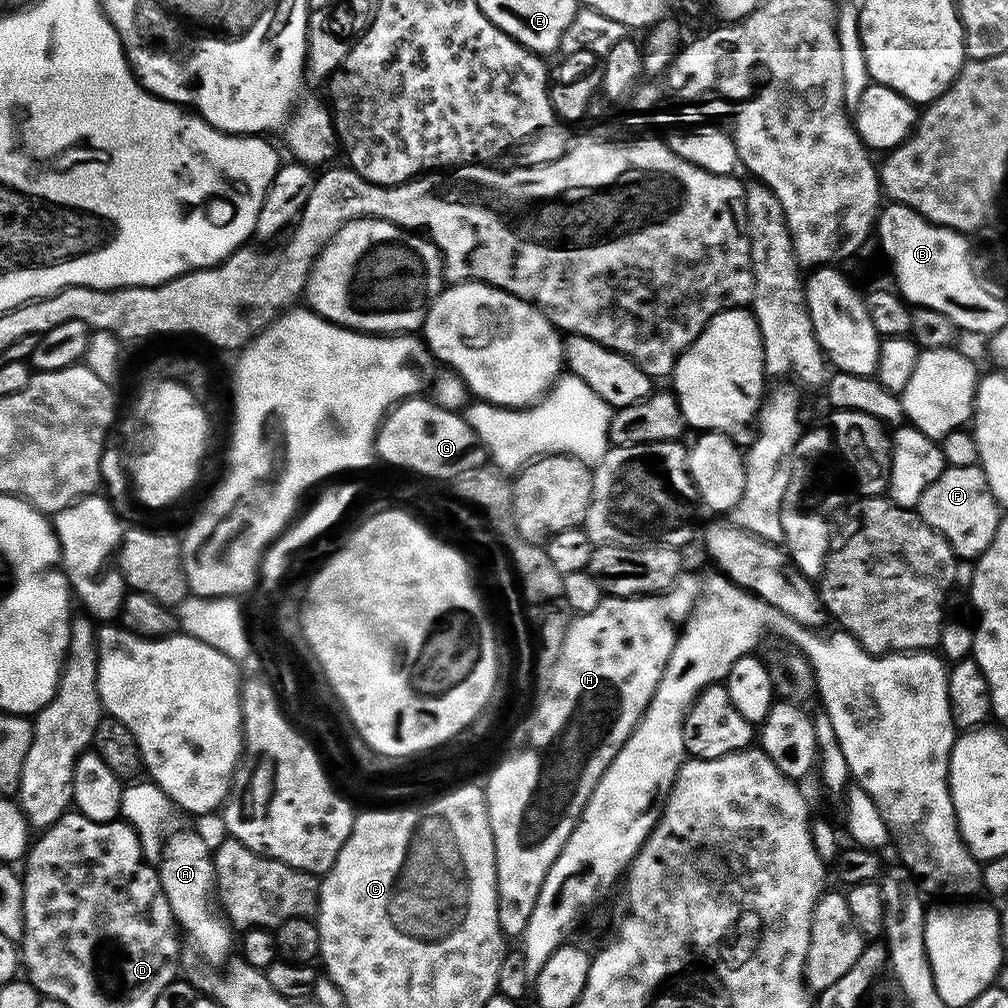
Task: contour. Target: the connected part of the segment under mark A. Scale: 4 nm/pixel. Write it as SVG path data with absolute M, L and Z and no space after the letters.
M176 832L163 841L158 871L166 902L170 902L179 931L192 939L193 946L205 956L201 957L209 965L216 966L233 955L234 932L227 919L214 907L216 872L212 866L213 855L210 844L208 848L207 842L198 833Z

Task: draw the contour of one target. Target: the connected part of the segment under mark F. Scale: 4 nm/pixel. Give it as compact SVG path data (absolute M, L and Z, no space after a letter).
M979 463L945 467L943 475L928 490L927 504L928 523L948 539L948 544L961 561L975 561L996 541L1002 523L1002 505L992 493L992 487Z

